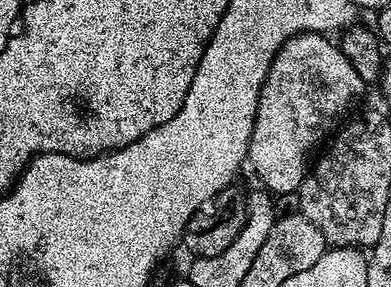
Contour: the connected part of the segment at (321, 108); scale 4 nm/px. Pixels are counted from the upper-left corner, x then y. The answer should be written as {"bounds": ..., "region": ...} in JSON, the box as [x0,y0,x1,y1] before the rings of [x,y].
{"bounds":[247,32,367,194],"region":[[[320,32],[292,36],[275,54],[267,70],[257,103],[247,164],[273,194],[300,189],[311,171],[315,153],[330,139],[331,130],[350,115],[349,107],[367,90],[367,83],[355,74],[355,66],[329,40],[332,39]]]}

